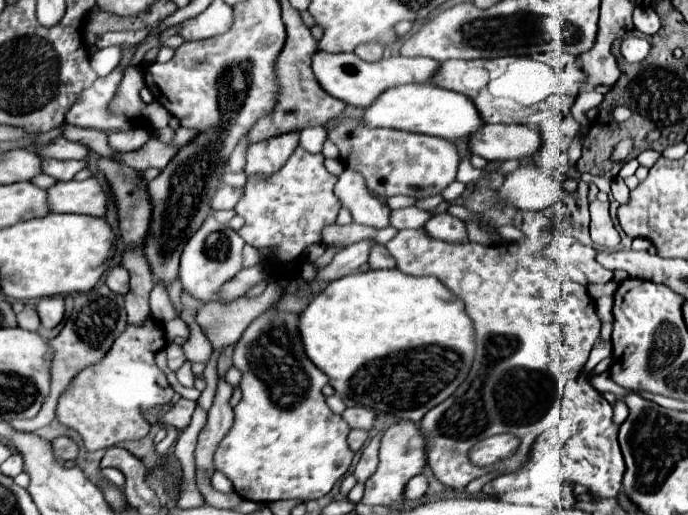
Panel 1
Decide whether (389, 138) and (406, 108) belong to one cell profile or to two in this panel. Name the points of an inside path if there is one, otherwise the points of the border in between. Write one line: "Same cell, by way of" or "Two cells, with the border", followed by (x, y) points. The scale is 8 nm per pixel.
Two cells, with the border (361, 120), (363, 125), (370, 128), (387, 128), (402, 132), (420, 133), (426, 136), (442, 137), (455, 143)

